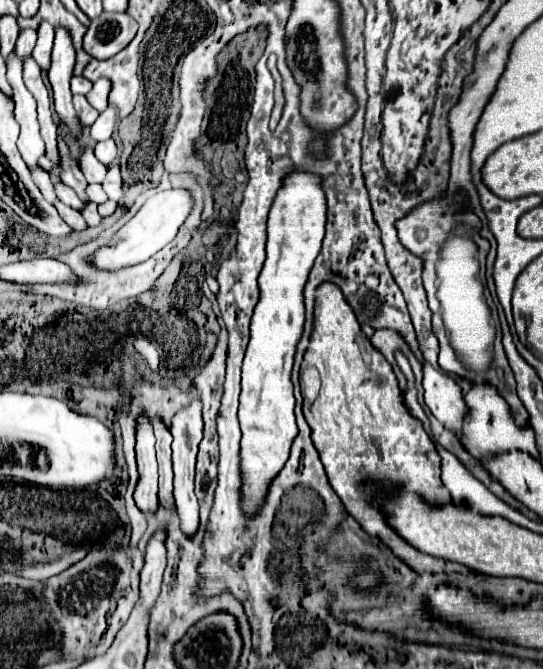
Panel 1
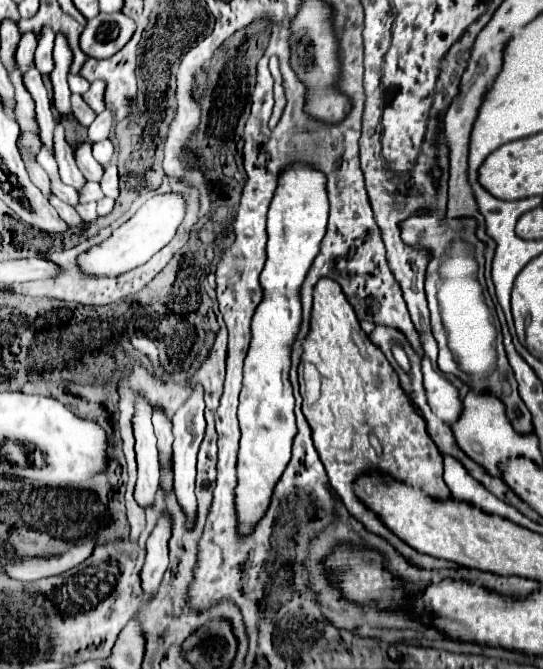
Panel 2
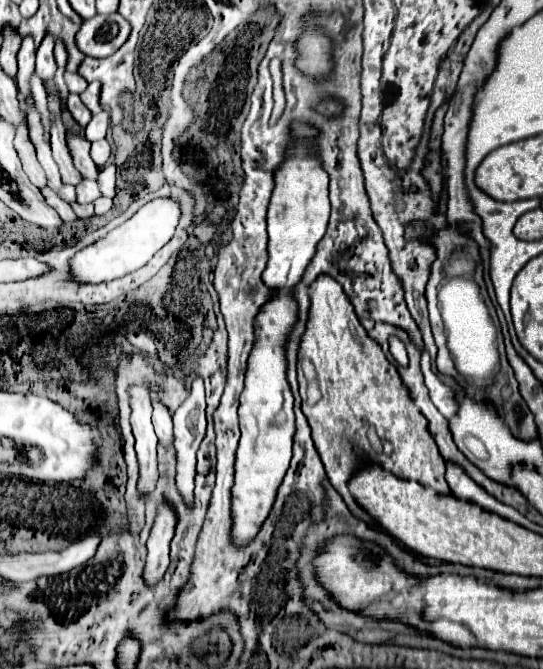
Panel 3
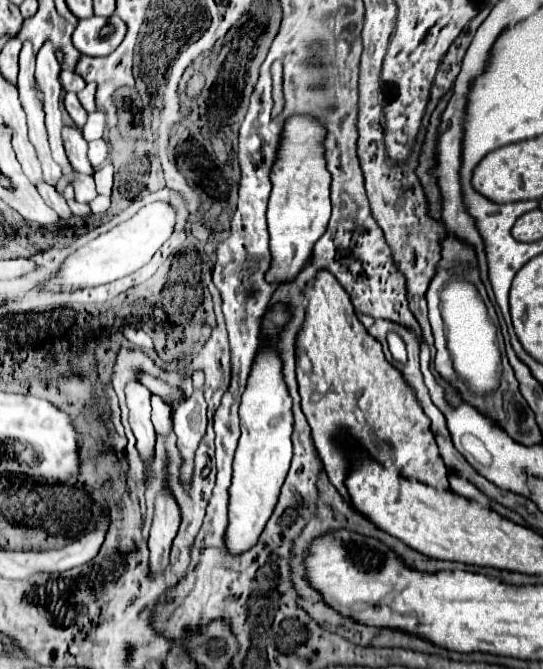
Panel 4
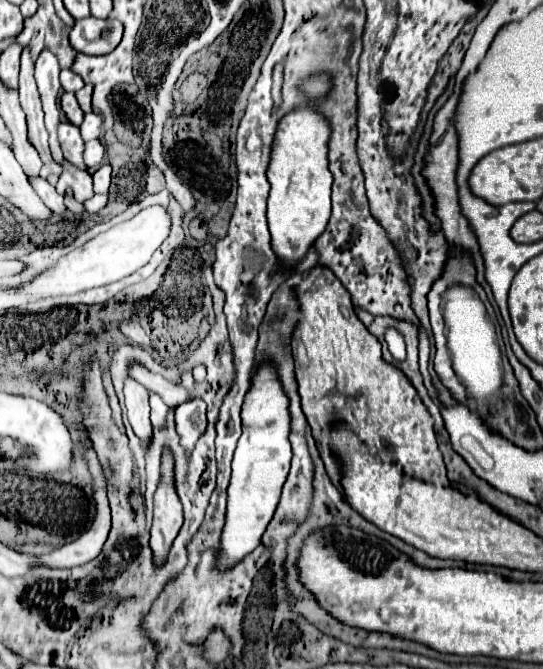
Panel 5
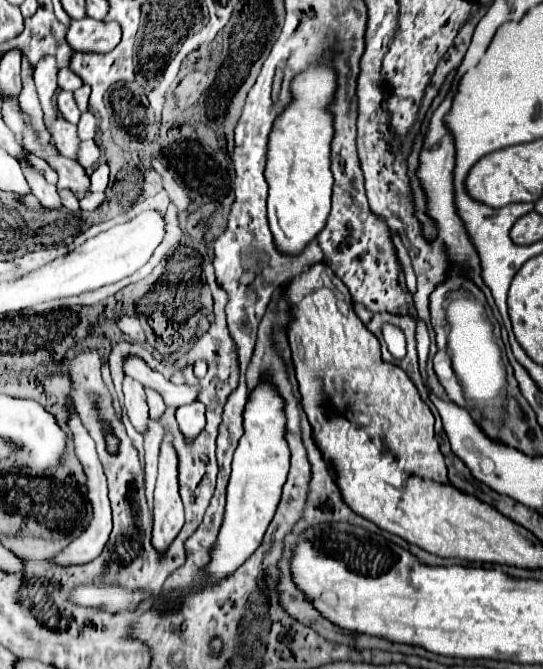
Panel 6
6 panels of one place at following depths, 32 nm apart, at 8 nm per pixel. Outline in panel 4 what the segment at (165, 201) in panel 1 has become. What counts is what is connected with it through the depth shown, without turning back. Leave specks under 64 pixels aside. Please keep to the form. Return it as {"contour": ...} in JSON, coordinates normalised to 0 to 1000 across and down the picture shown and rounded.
{"contour":[[[280,302],[254,314],[239,329],[217,335],[203,347],[180,353],[177,359],[162,362],[136,380],[122,386],[114,395],[114,404],[107,407],[103,419],[92,422],[96,433],[144,433],[158,428],[184,428],[210,422],[217,416],[228,416],[265,395],[276,392],[276,386],[287,380],[287,374],[317,353],[324,335],[324,311],[317,305],[302,302]]]}

